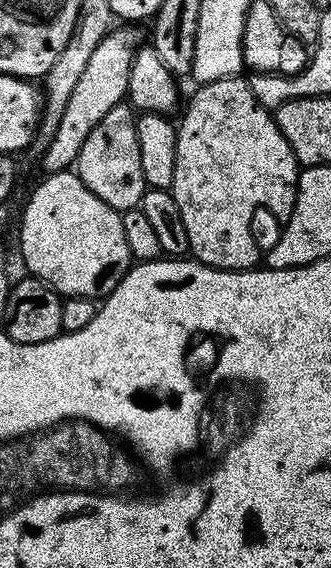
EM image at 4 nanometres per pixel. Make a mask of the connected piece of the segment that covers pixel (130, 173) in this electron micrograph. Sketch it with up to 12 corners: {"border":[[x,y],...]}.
{"border":[[115,104],[74,171],[106,206],[139,208],[146,187],[137,113]]}

